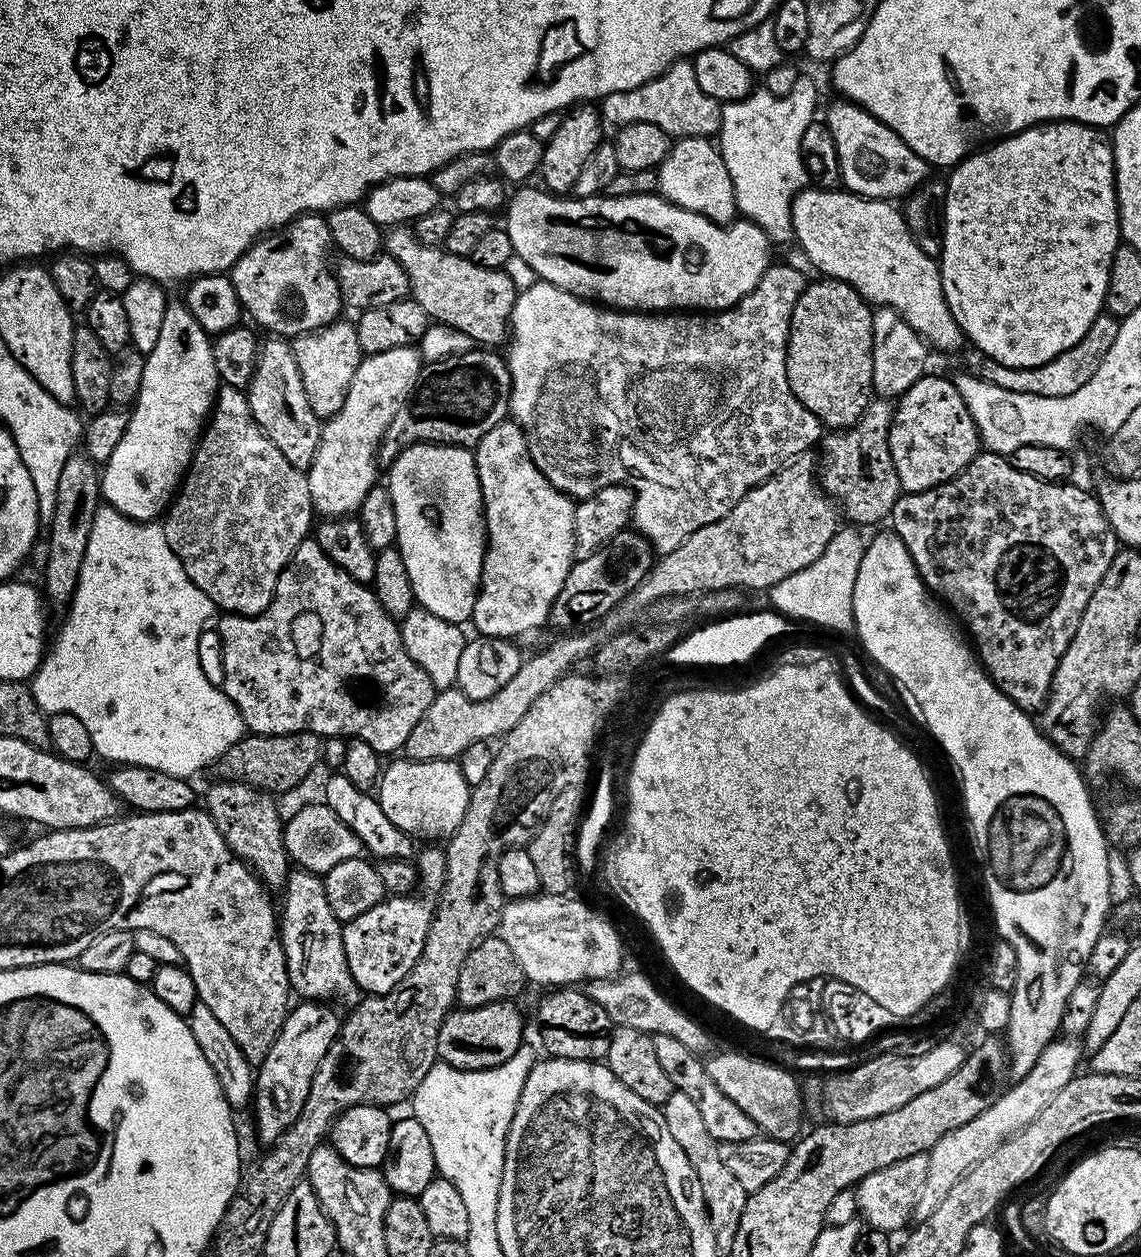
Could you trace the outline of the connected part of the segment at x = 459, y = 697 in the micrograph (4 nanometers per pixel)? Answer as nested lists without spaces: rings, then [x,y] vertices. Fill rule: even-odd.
[[[578,630],[573,634],[561,635],[564,637],[550,645],[549,648],[544,648],[541,652],[534,653],[529,660],[527,657],[521,663],[518,674],[514,674],[514,678],[510,678],[510,682],[506,682],[506,686],[502,690],[498,690],[498,694],[494,694],[485,700],[472,700],[466,693],[460,691],[455,686],[437,691],[436,696],[426,710],[426,714],[422,714],[422,718],[418,718],[418,726],[414,726],[414,730],[410,730],[410,738],[406,738],[402,749],[403,755],[407,759],[417,762],[426,760],[456,760],[466,751],[468,746],[503,738],[510,729],[518,726],[518,722],[522,722],[522,714],[526,714],[526,710],[530,710],[530,706],[534,706],[534,702],[538,702],[538,698],[542,694],[546,694],[546,690],[550,690],[550,686],[554,686],[565,676],[571,669],[568,667],[575,660],[580,660],[583,656],[584,659],[591,657],[592,653],[600,647],[602,636],[592,631],[596,630]]]

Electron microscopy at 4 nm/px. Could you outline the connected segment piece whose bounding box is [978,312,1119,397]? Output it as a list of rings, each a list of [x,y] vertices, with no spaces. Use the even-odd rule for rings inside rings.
[[[1103,312],[1094,320],[1094,326],[1086,332],[1086,336],[1082,338],[1081,342],[1076,342],[1069,350],[1064,350],[1062,354],[1058,354],[1058,357],[1042,366],[1012,368],[986,358],[980,362],[982,364],[978,369],[978,374],[982,380],[1006,390],[1014,390],[1015,393],[1030,393],[1040,397],[1068,396],[1082,387],[1094,375],[1118,333],[1118,323],[1117,317]]]

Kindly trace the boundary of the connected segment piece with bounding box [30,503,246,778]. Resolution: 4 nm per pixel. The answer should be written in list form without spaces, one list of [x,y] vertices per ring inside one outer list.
[[[101,503],[100,508],[94,514],[94,526],[90,526],[90,542],[86,542],[86,554],[82,558],[82,570],[78,574],[78,586],[74,590],[72,603],[66,609],[68,617],[60,628],[60,634],[56,642],[51,643],[50,651],[41,659],[40,667],[36,675],[31,677],[30,687],[38,706],[46,714],[53,712],[69,712],[74,718],[79,718],[86,726],[90,734],[90,742],[94,742],[94,753],[104,760],[113,760],[116,766],[137,764],[143,768],[152,768],[155,772],[165,772],[185,778],[192,778],[195,772],[200,772],[204,767],[215,765],[220,756],[226,754],[235,743],[238,743],[246,735],[244,719],[236,709],[236,704],[230,702],[230,698],[224,693],[223,687],[218,686],[204,673],[200,665],[200,635],[208,624],[212,615],[217,615],[216,603],[186,574],[178,554],[170,550],[170,542],[166,542],[166,534],[159,523],[146,520],[132,520],[126,514],[122,514],[117,508],[111,508],[106,503]]]

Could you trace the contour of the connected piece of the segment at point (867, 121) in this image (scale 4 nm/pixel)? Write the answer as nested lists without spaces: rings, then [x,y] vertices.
[[[843,98],[828,108],[826,123],[838,154],[840,163],[840,179],[843,187],[855,196],[866,196],[870,200],[886,200],[889,202],[907,198],[929,179],[930,165],[890,126],[886,126],[878,118],[870,115],[866,109]]]

